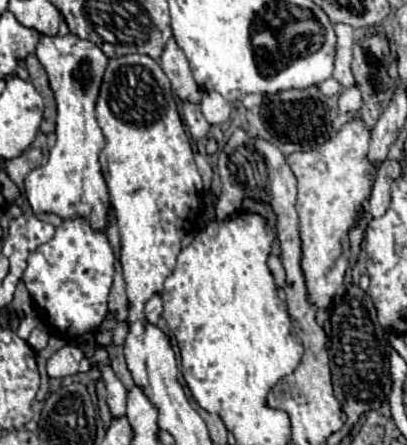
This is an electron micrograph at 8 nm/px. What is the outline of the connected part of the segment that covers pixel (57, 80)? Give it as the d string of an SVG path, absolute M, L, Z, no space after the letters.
M68 33L64 37L42 35L36 45L36 57L48 73L50 87L58 103L58 139L56 145L50 149L48 163L28 173L26 199L32 205L34 213L36 209L44 209L46 213L54 213L64 221L82 217L94 231L104 233L108 227L110 197L98 163L98 155L104 147L104 135L96 123L94 107L108 57L92 41L80 39L74 33Z

